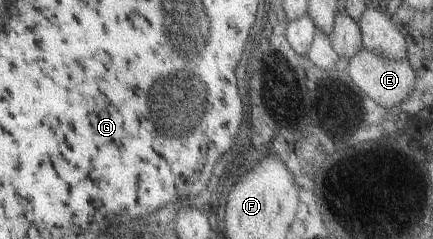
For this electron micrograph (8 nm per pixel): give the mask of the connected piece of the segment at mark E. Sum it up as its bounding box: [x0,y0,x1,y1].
[345,48,414,110]

